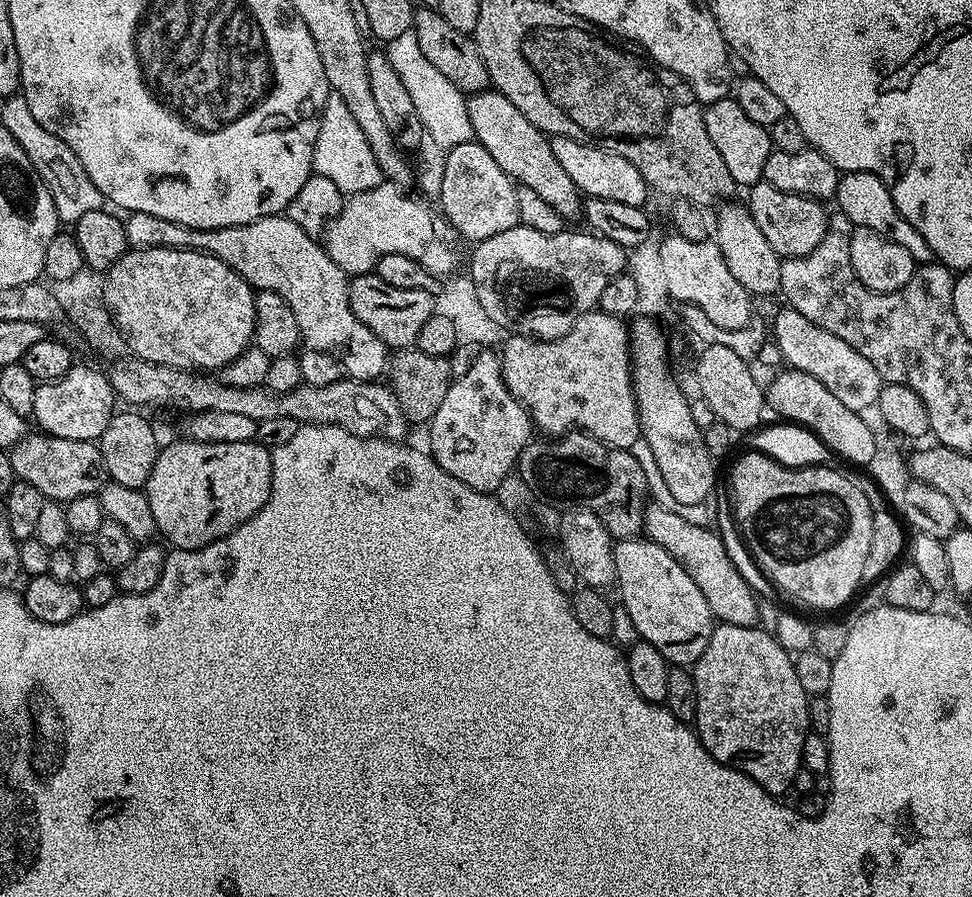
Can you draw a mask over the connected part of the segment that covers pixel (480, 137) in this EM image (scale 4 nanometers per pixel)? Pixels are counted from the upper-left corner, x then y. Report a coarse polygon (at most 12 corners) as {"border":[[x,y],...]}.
{"border":[[500,92],[467,97],[475,143],[565,222],[582,193]]}

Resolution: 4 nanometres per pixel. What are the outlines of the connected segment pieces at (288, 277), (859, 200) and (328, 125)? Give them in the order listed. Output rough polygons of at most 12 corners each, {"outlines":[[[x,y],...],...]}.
{"outlines":[[[286,214],[198,230],[124,220],[136,250],[207,252],[286,298],[300,339],[354,380],[390,349],[354,314],[350,277]],[[845,172],[834,197],[853,226],[880,232],[917,265],[933,259],[869,172]],[[329,91],[312,166],[345,194],[382,183],[346,102]]]}

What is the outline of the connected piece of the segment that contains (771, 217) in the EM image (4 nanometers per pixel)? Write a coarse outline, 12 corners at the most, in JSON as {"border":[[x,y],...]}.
{"border":[[763,179],[748,213],[777,256],[810,254],[828,233],[825,205]]}

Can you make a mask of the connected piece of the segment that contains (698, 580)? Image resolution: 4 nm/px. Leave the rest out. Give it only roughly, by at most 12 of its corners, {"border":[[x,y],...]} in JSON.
{"border":[[653,502],[643,535],[694,578],[713,617],[757,627],[724,540]]}

